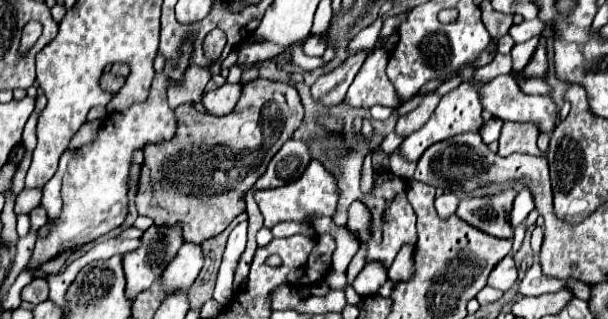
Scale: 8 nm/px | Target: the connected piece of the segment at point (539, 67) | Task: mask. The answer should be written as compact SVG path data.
M540 37L540 43L530 59L530 63L518 73L520 79L532 79L532 77L540 77L546 79L548 75L548 57L546 57L546 37Z

